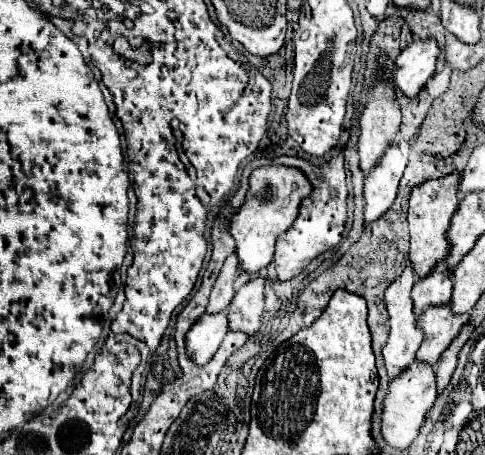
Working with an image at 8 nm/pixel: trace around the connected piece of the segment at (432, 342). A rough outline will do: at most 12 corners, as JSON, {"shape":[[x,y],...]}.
{"shape":[[450,306],[418,318],[424,340],[416,358],[436,364],[468,318]]}

